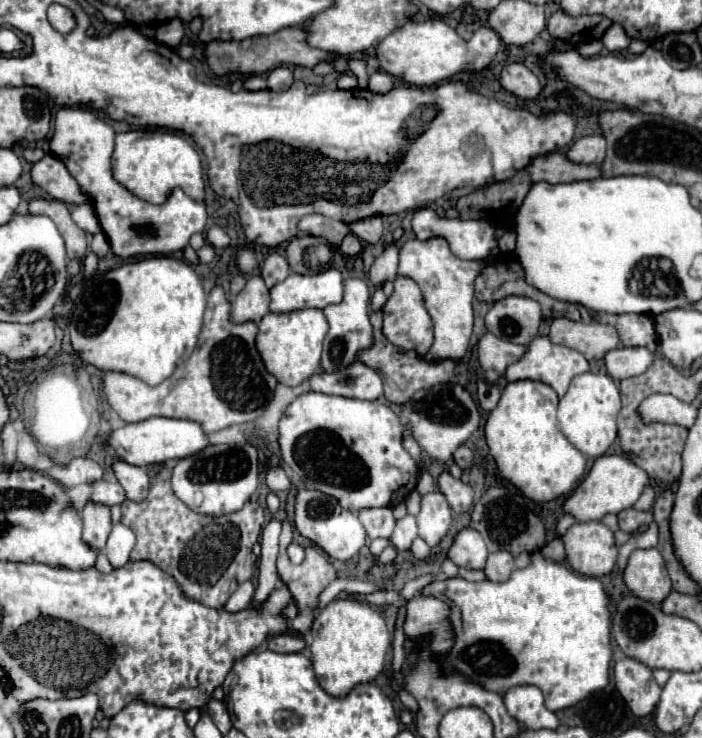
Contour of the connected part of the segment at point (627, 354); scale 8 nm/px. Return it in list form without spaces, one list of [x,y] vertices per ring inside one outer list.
[[[614,348],[604,356],[606,372],[614,380],[638,376],[646,372],[652,362],[654,362],[654,354],[646,348]]]

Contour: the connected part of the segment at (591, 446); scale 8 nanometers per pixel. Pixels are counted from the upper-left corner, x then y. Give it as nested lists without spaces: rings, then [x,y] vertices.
[[[584,372],[576,376],[558,404],[558,424],[564,436],[588,458],[602,456],[616,440],[616,416],[620,412],[620,390],[608,374]]]

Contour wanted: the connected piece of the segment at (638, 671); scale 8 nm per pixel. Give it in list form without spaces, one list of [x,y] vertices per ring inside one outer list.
[[[622,658],[614,664],[614,684],[616,684],[616,690],[620,692],[620,696],[626,700],[628,708],[636,714],[636,716],[648,716],[654,706],[658,704],[658,698],[660,698],[660,686],[654,682],[652,678],[652,670],[648,666],[644,666],[642,662],[638,660],[632,660],[632,658]]]

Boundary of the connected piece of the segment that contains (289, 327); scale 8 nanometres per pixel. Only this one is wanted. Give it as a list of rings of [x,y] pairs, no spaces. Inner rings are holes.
[[[296,310],[290,314],[272,314],[268,312],[258,324],[256,348],[264,366],[280,384],[286,386],[300,386],[308,380],[320,366],[320,352],[322,340],[328,332],[328,322],[322,310]]]

